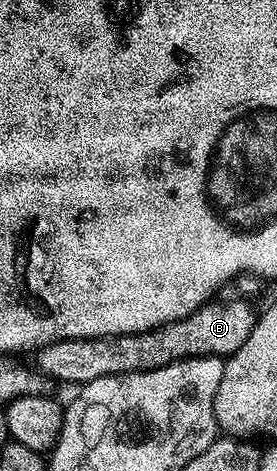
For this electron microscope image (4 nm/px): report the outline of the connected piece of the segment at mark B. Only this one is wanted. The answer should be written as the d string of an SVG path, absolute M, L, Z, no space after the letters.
M208 301L203 306L197 308L191 315L187 315L183 319L178 319L172 323L167 323L164 327L158 327L152 331L142 331L136 335L112 335L106 339L66 339L65 341L57 341L51 343L48 347L41 347L38 351L34 352L33 359L35 359L34 366L37 368L40 375L46 375L48 380L59 383L76 383L82 385L84 383L92 383L101 377L109 377L110 375L128 375L129 373L137 373L138 371L152 371L153 369L161 369L165 365L175 363L178 359L198 359L204 355L214 355L216 357L230 357L235 351L241 349L241 345L245 344L246 338L249 337L250 331L254 329L255 320L257 318L257 311L250 307L250 302L239 301L243 303L215 303L216 301Z

